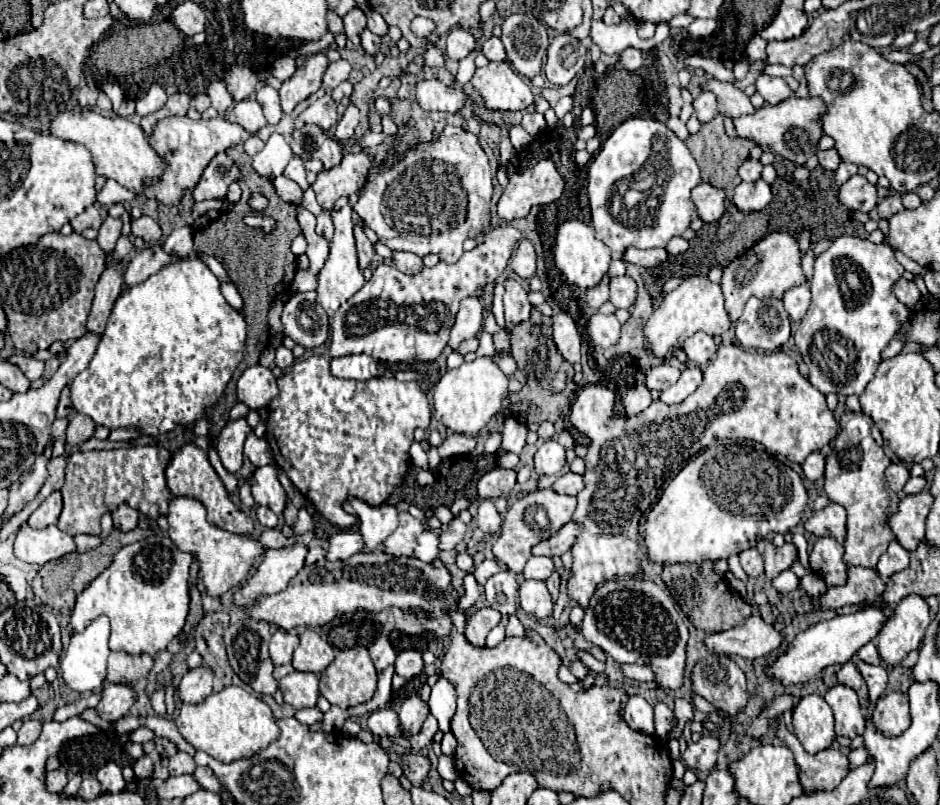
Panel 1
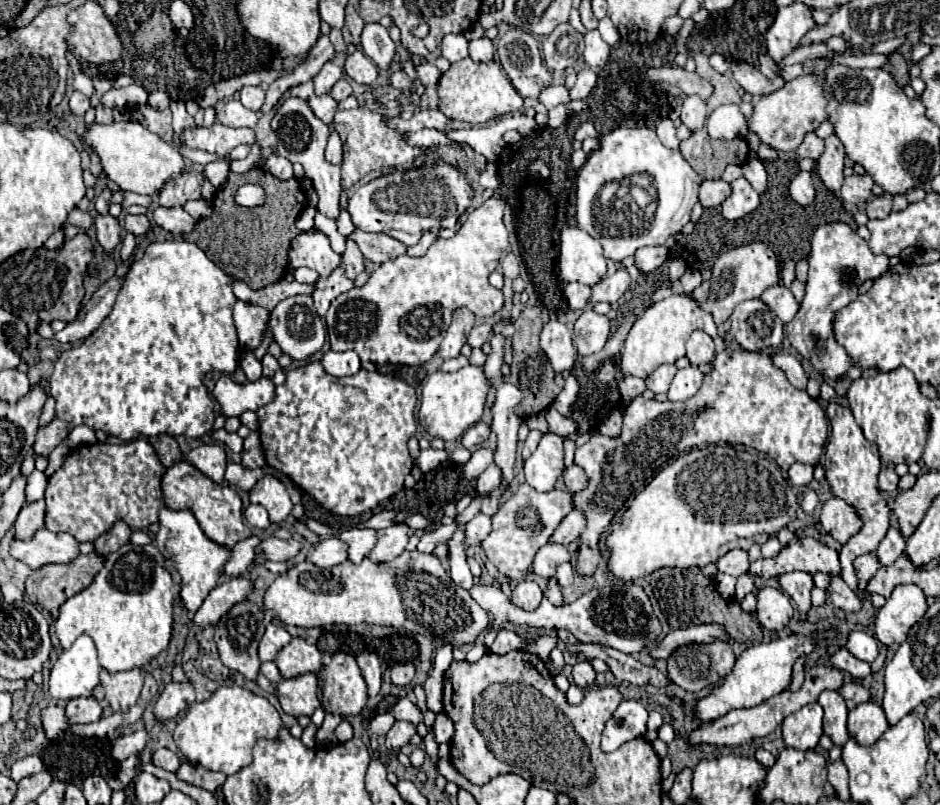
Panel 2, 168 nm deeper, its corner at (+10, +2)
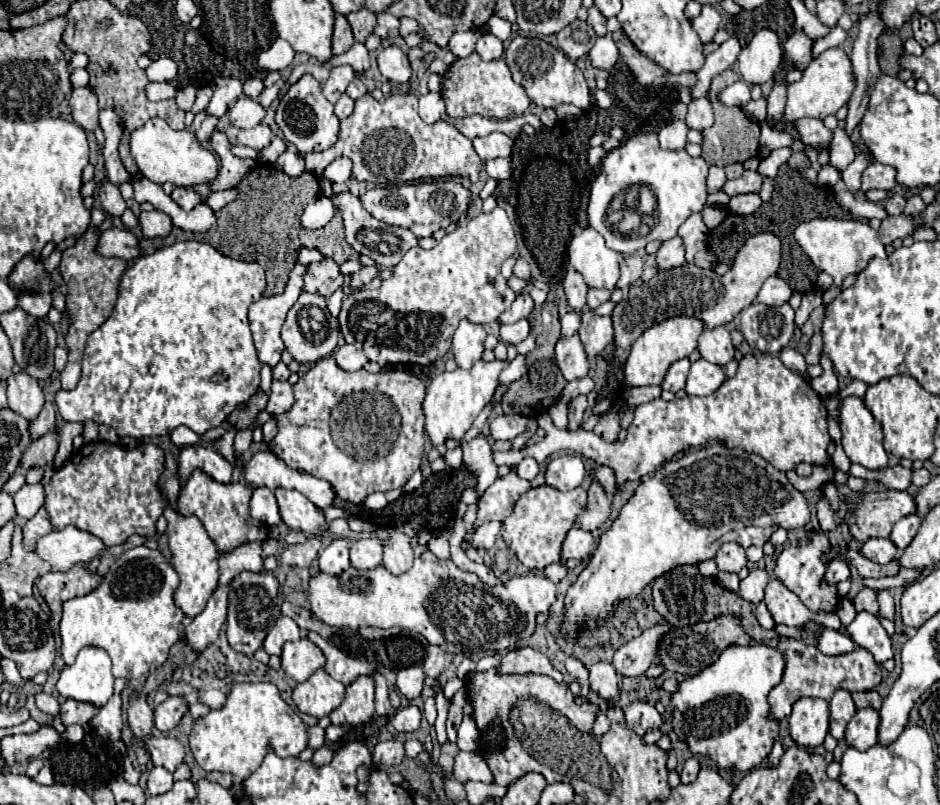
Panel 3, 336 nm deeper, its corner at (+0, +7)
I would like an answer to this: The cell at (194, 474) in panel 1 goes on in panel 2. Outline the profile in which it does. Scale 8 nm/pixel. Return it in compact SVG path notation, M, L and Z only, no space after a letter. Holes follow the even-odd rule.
M178 461L172 467L166 469L162 477L162 493L166 507L170 509L190 509L194 517L198 519L202 531L216 543L232 547L238 541L252 535L250 527L242 521L242 501L238 493L230 491L228 485L218 485L210 477L206 477L202 471L198 471L188 461Z

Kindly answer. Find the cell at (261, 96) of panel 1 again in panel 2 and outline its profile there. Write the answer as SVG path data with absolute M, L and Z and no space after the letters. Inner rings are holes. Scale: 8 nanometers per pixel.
M242 87L240 89L240 101L244 107L252 109L252 111L260 111L260 107L264 105L264 91L260 87Z

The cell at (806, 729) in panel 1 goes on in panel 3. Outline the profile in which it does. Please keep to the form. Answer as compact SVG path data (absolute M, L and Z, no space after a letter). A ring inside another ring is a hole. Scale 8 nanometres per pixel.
M800 698L790 714L790 736L798 746L814 748L828 734L828 702L822 698Z

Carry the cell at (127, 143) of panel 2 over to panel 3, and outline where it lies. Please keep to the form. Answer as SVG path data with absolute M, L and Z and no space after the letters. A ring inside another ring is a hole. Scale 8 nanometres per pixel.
M204 112L196 116L194 124L184 130L172 130L162 118L150 118L142 128L130 134L130 150L144 178L156 184L174 184L174 186L196 186L212 184L218 176L218 158L214 152L206 150L196 138L196 130L204 120Z

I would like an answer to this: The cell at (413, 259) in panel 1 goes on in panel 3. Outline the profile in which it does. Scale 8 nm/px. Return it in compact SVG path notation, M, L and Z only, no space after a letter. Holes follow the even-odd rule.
M340 192L340 194L332 194L330 196L332 204L342 212L344 218L344 232L346 232L346 242L360 254L370 256L372 260L376 260L378 266L384 268L392 268L400 262L400 258L414 246L418 246L418 238L400 226L388 226L376 218L372 218L360 204L358 196L354 196L352 192Z

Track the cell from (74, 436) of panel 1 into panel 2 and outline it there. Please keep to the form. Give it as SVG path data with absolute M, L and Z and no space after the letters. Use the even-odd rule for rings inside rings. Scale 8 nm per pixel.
M62 419L50 421L50 425L46 425L38 431L38 437L34 441L34 453L48 457L54 447L64 443L68 433L70 433L70 427L66 421L62 421Z

